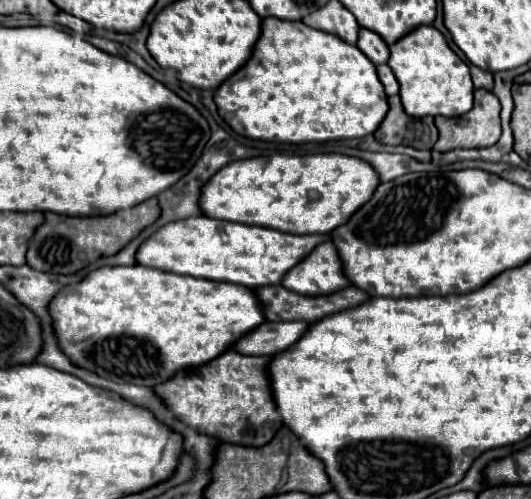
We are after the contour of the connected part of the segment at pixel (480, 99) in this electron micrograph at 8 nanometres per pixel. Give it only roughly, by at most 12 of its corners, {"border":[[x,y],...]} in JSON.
{"border":[[474,90],[474,108],[436,118],[434,150],[492,146],[500,138],[500,102]]}

